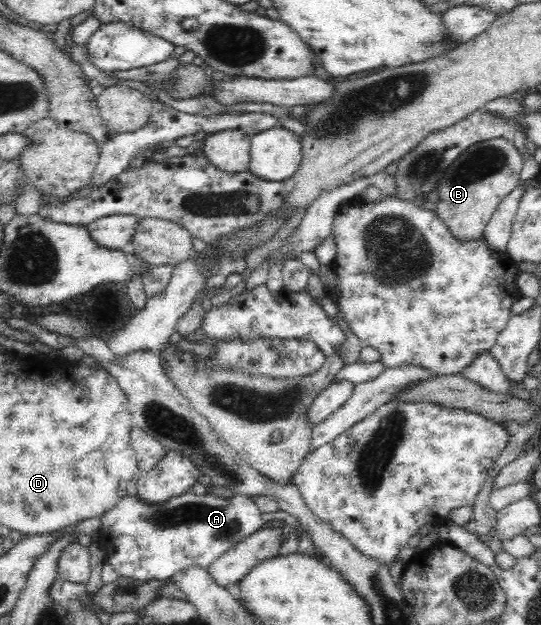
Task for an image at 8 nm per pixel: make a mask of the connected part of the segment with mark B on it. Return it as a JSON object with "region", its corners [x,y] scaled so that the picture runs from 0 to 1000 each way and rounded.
{"region":[[[945,219],[896,222],[856,240],[826,266],[826,272],[815,277],[800,304],[810,312],[810,320],[800,323],[800,338],[841,384],[867,387],[895,381],[896,363],[922,325],[961,294],[961,275],[967,269],[963,248]]]}

